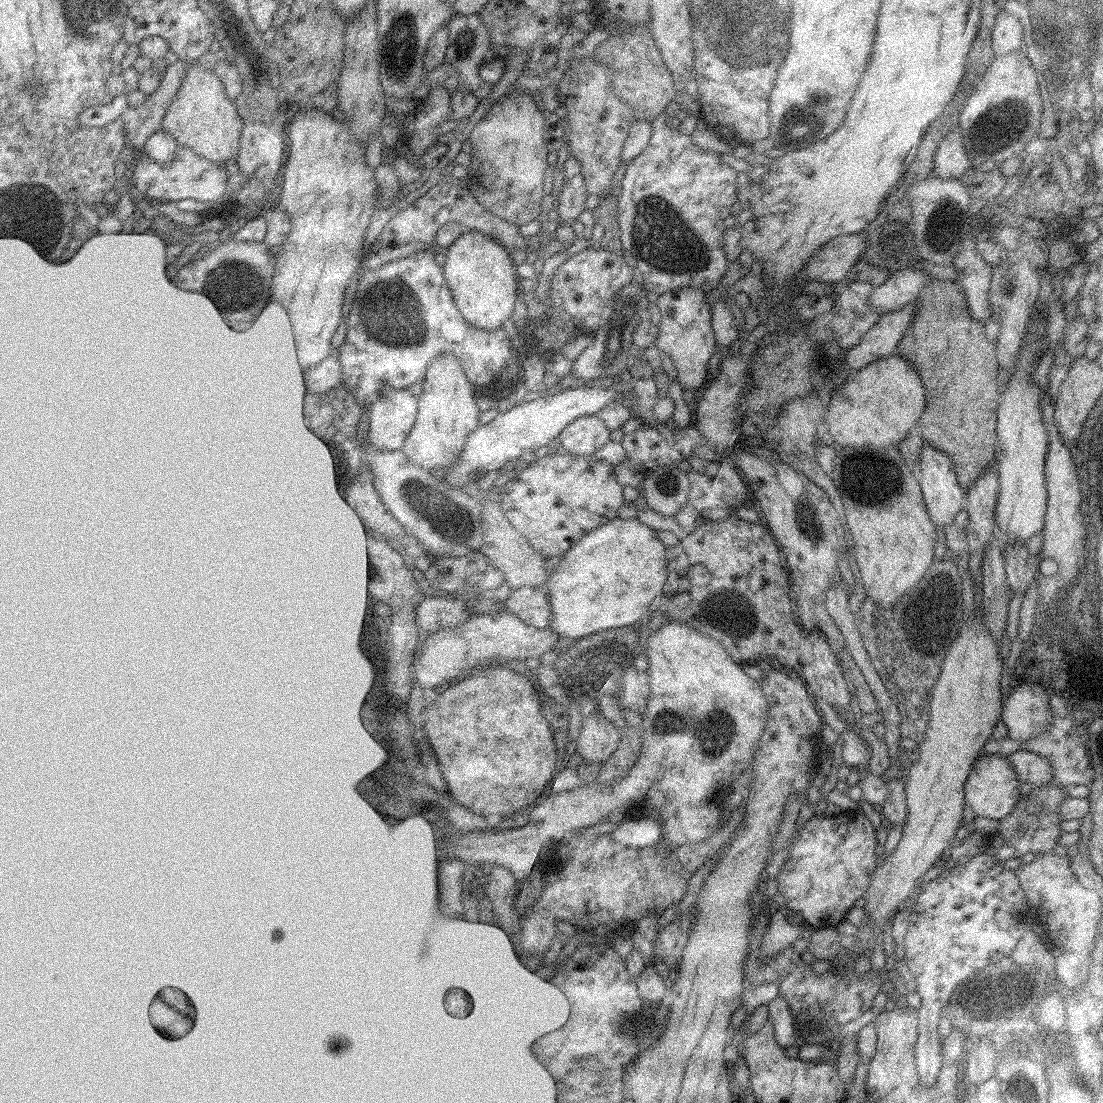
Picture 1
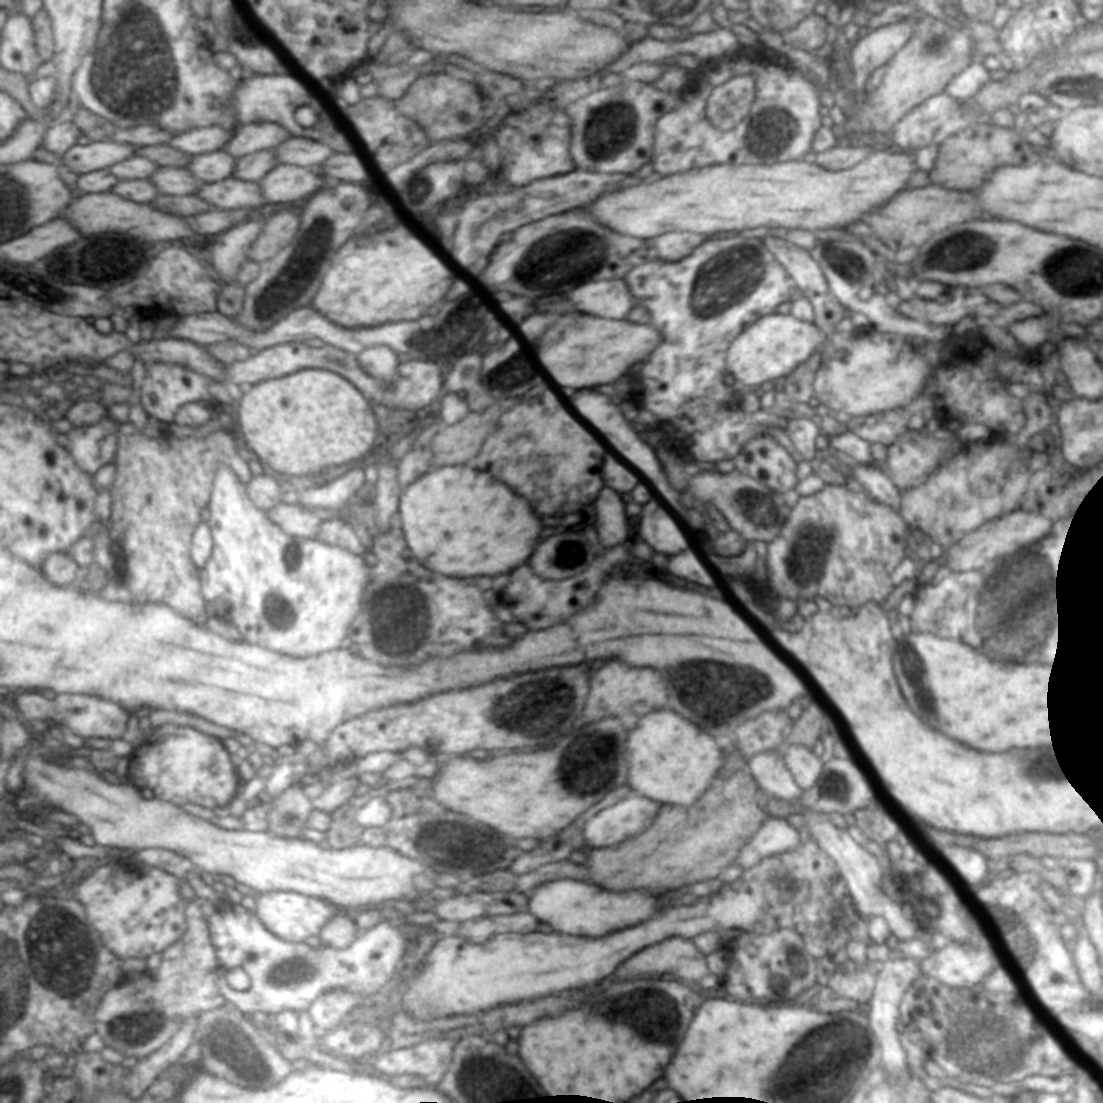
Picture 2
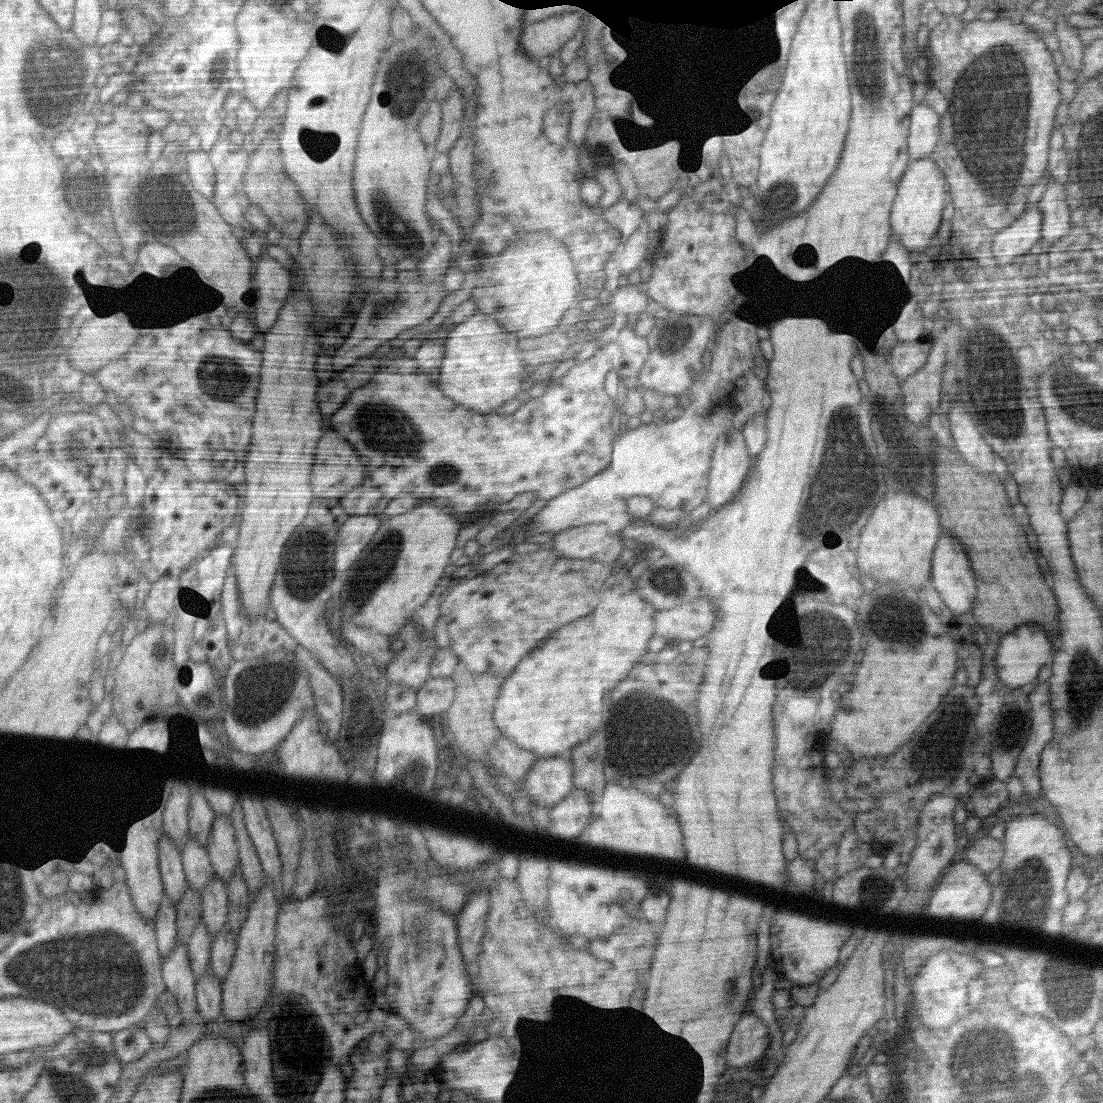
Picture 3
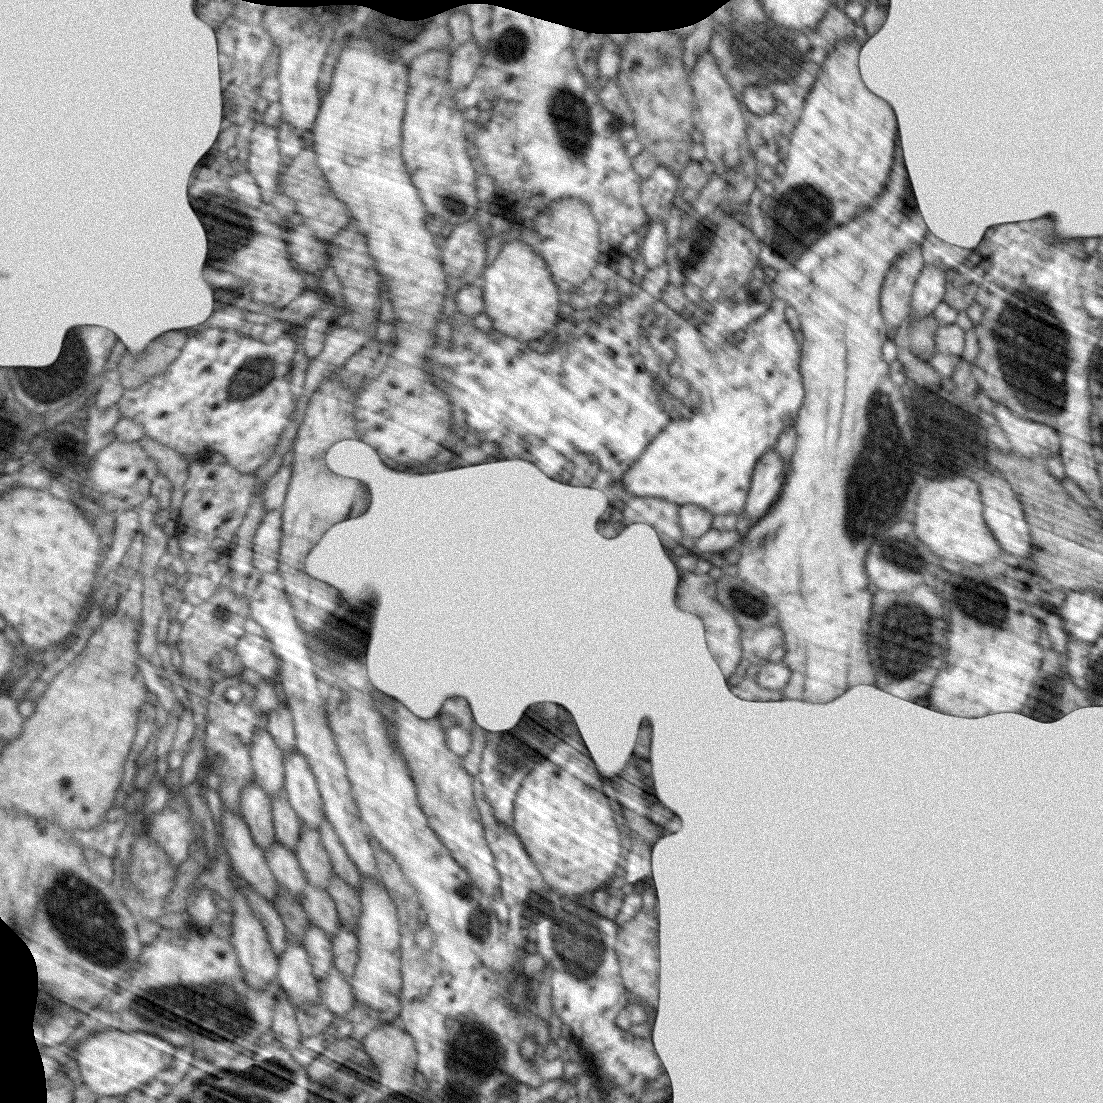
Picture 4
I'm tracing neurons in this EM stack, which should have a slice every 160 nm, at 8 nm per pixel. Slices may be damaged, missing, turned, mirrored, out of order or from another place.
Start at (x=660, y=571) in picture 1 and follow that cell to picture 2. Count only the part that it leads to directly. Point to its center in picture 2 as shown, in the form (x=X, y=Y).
(x=457, y=519)

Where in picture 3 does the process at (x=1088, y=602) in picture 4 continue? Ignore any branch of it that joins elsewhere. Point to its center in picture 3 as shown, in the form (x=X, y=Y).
(x=1023, y=652)

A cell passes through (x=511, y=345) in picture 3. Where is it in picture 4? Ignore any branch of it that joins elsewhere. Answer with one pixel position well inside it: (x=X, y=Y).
(x=520, y=294)

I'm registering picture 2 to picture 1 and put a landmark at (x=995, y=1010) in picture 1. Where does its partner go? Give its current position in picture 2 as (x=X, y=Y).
(x=43, y=948)

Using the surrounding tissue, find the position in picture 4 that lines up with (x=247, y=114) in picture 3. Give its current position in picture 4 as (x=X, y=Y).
(x=285, y=110)

